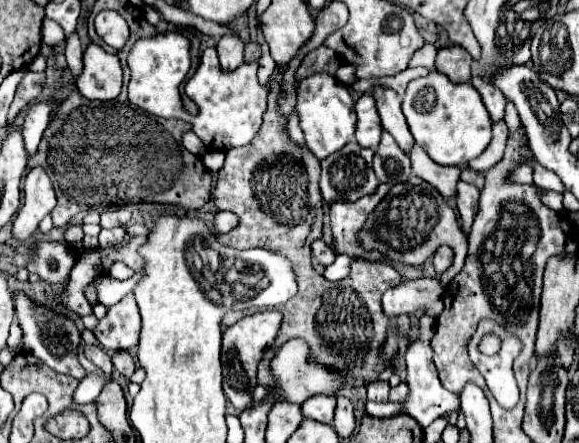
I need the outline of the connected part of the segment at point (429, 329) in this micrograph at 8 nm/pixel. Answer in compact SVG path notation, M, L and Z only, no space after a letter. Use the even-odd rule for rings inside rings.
M425 315L419 321L419 337L409 345L405 363L407 363L407 385L409 385L409 395L403 403L371 403L367 401L367 413L371 417L395 417L399 413L411 415L415 421L419 421L421 427L431 425L437 417L449 413L449 411L459 411L459 397L449 393L445 387L441 387L441 381L437 377L437 369L433 365L433 351L431 351L431 337L435 333L435 319Z

